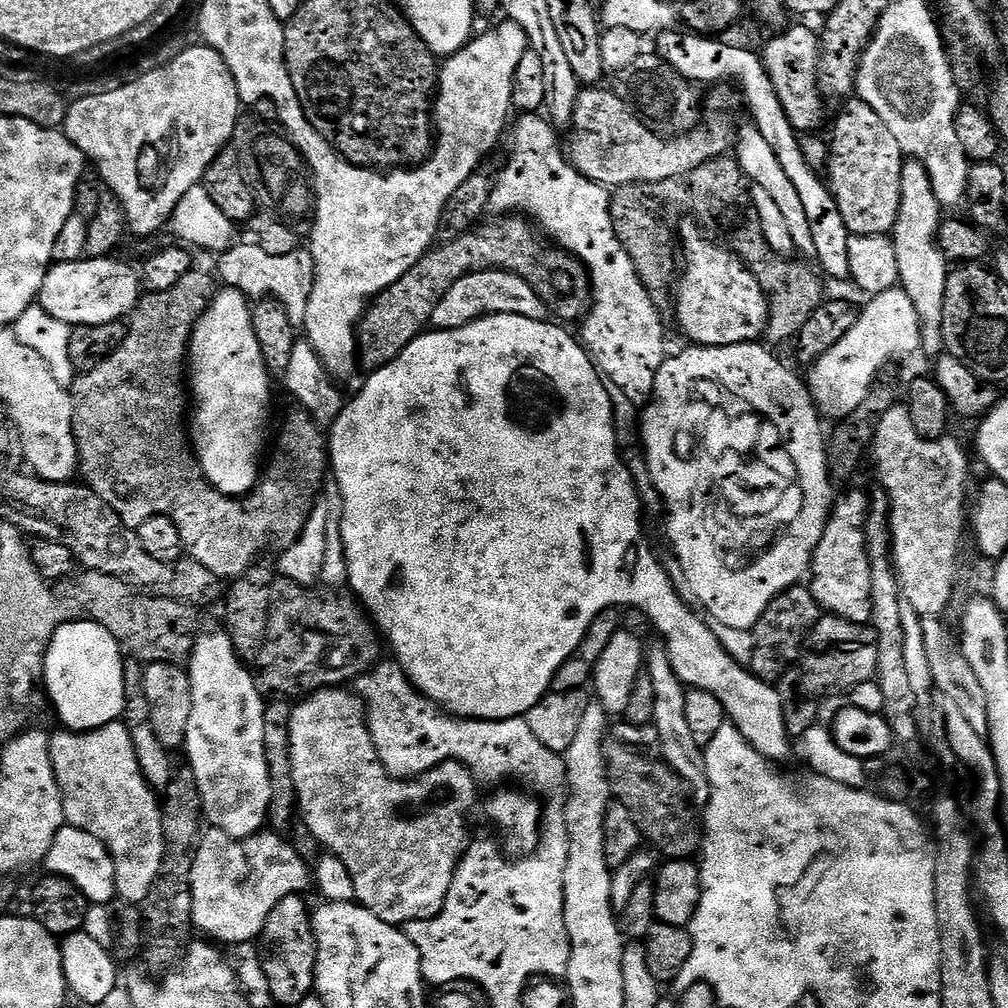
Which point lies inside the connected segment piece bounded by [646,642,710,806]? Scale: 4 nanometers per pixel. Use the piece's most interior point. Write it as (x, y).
(678, 750)

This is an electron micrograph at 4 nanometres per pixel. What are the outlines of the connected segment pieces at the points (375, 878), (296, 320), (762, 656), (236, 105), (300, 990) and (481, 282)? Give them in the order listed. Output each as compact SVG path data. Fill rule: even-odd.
M340 686L331 688L321 688L312 695L303 697L293 707L292 717L290 718L290 762L292 763L292 777L294 778L294 786L296 787L296 802L298 805L299 815L304 816L304 824L308 827L308 832L324 847L331 855L338 857L346 866L346 870L350 870L350 878L354 878L354 890L356 891L356 900L366 910L370 910L378 918L382 918L382 922L403 926L411 922L411 920L429 920L440 915L440 911L444 908L444 903L448 897L448 891L452 885L452 875L456 872L456 868L460 865L460 857L464 854L464 849L470 843L470 835L468 836L468 824L463 820L466 815L476 804L478 798L476 787L478 781L472 772L469 771L464 764L455 760L448 760L446 763L440 764L428 772L410 780L399 780L389 775L385 767L382 766L381 759L378 758L377 750L374 748L373 738L367 722L367 713L362 707L362 701L359 696L351 691L345 690ZM448 791L454 794L453 800L448 800L445 804L440 804L437 808L428 808L421 816L416 816L411 820L410 817L396 816L394 810L395 804L412 804L415 800L420 800L423 796L432 796L436 792Z
M255 242L233 243L227 252L219 257L220 276L227 287L237 288L249 298L272 297L288 311L288 316L296 326L303 325L306 306L310 306L310 294L316 281L316 263L311 251L297 250L294 254L279 256L266 254Z
M793 586L775 596L750 630L754 640L750 671L760 680L779 682L799 661L804 640L821 617L822 609L814 598L811 587Z
M207 46L199 47L185 47L169 64L163 64L160 68L154 69L153 72L137 75L137 80L132 80L129 84L122 85L121 88L109 87L107 90L93 96L81 95L79 97L80 100L75 101L73 99L68 105L68 113L64 119L62 131L65 136L70 138L70 142L74 142L74 146L78 146L81 154L91 161L91 163L92 160L96 163L96 168L100 171L101 176L99 176L99 179L106 185L107 191L116 195L118 202L122 206L126 228L131 235L133 232L136 236L152 236L163 224L165 227L171 221L178 202L182 202L182 198L186 195L186 190L197 187L203 181L210 162L214 162L214 158L221 150L229 147L231 140L228 139L236 132L236 119L239 118L240 111L242 111L238 86L230 74L230 70L224 64L222 57L212 48Z
M303 895L287 896L270 910L270 918L266 918L264 931L258 937L260 944L260 968L264 971L264 980L268 983L268 992L280 1004L300 1005L304 999L313 995L316 987L316 939L312 933L312 912L304 901Z
M491 268L485 272L471 272L458 278L458 282L454 282L450 290L446 290L442 302L438 302L438 307L432 315L431 327L436 330L454 330L475 320L481 320L484 316L502 314L531 320L548 320L550 316L546 302L542 302L542 298L536 293L534 286L526 282L526 278L513 272L503 272L500 268Z

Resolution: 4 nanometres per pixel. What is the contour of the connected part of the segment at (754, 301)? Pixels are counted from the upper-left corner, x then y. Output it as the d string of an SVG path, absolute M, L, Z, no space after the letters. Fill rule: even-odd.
M692 224L680 228L684 239L684 281L680 293L675 293L676 316L689 336L691 343L706 348L721 348L731 344L750 344L759 341L768 327L768 294L760 285L759 278L728 246L719 248L712 240L707 240Z

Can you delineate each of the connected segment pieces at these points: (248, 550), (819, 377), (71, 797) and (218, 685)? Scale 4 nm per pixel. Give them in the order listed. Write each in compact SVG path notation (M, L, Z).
M191 270L183 274L182 278L168 290L162 290L161 293L149 292L141 295L140 303L136 305L127 321L128 333L123 342L101 362L98 366L91 368L89 372L81 372L71 381L70 395L72 398L72 433L76 439L76 459L78 461L78 472L82 477L83 483L106 502L108 508L113 508L122 518L122 522L127 528L138 530L146 518L155 516L168 516L178 526L178 534L182 534L185 553L191 559L198 561L210 574L219 576L221 581L232 582L237 577L243 576L248 569L257 562L259 552L263 548L268 548L271 544L280 544L287 546L295 543L296 539L302 534L303 527L306 526L308 515L317 501L320 492L320 483L330 472L330 440L326 435L325 429L313 420L309 412L295 410L284 420L284 425L280 428L280 433L276 436L276 446L272 452L272 461L267 461L258 483L247 496L227 496L214 487L204 476L204 471L200 468L200 462L196 458L196 453L190 443L190 432L186 427L186 408L184 412L184 400L186 404L186 361L188 358L188 342L192 339L192 331L196 329L196 323L202 318L202 314L207 310L209 303L216 296L218 291L217 281L208 272L198 272Z
M897 286L885 292L875 293L869 300L872 301L862 308L854 326L850 326L850 330L837 344L830 346L830 350L826 350L814 361L809 367L812 369L809 370L808 376L806 375L808 392L816 403L816 411L821 417L828 419L829 416L832 422L845 420L851 412L858 410L858 406L862 406L862 402L868 397L868 391L879 381L876 379L887 364L892 364L895 360L904 360L907 356L914 355L915 352L919 353L922 348L922 329L918 310L914 302L904 293L903 288Z
M117 722L89 732L59 731L51 733L48 750L64 799L65 821L73 828L86 830L86 834L94 834L94 838L106 846L114 858L117 897L132 904L143 905L160 876L160 867L164 865L164 835L160 813L162 804L157 793L140 773L138 754L134 754L134 742L130 742L128 728L124 723Z
M224 630L201 631L186 665L192 683L192 713L183 746L188 752L186 764L198 782L207 823L233 840L245 840L261 831L270 806L270 778L262 742L266 700L256 689L253 673L246 669Z

